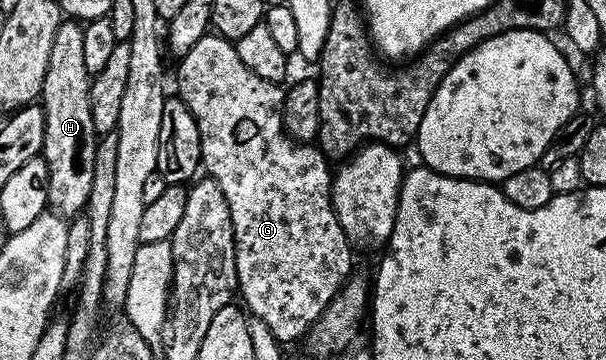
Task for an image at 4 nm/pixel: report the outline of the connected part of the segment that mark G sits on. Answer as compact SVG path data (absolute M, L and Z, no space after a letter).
M209 32L189 52L184 58L178 59L179 66L179 90L178 97L182 98L183 103L189 108L193 120L197 124L197 132L201 136L201 166L205 171L206 177L212 178L225 192L225 204L229 204L229 216L233 220L233 232L235 233L235 263L237 264L237 280L239 281L237 290L243 294L242 305L249 311L250 317L261 320L273 332L273 336L281 343L295 342L304 337L311 327L325 312L325 308L333 300L333 296L347 281L352 273L351 254L353 247L347 241L346 234L338 222L335 215L334 204L331 201L331 184L333 177L332 167L329 168L329 159L318 145L300 144L293 138L288 138L283 130L283 95L284 87L277 82L261 80L257 72L249 72L245 64L241 64L241 56L237 56L235 43L230 38L221 38L214 32Z

